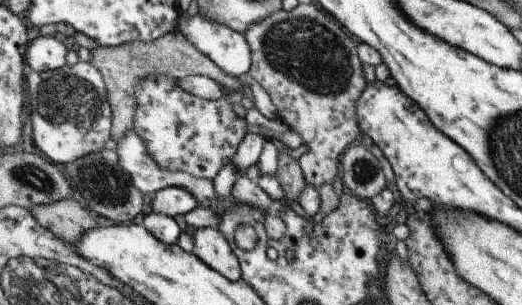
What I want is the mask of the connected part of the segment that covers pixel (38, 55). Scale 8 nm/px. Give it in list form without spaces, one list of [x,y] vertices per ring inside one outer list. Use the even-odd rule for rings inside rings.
[[[39,36],[25,48],[25,62],[28,70],[59,70],[66,64],[67,48],[53,36]]]

